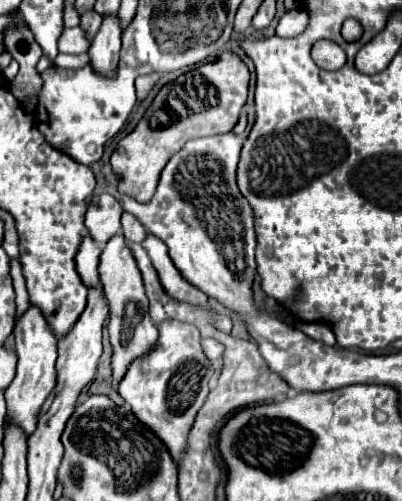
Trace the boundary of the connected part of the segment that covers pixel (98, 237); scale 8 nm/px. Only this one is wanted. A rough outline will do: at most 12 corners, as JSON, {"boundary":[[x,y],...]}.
{"boundary":[[108,193],[92,197],[84,223],[104,245],[122,229],[124,209]]}

